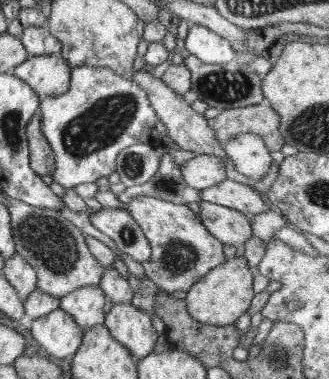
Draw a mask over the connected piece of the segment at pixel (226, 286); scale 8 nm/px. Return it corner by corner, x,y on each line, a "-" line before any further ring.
244,256
213,267
187,291
184,299
187,313
199,323
227,327
236,324
238,318
247,313
255,295
253,277

